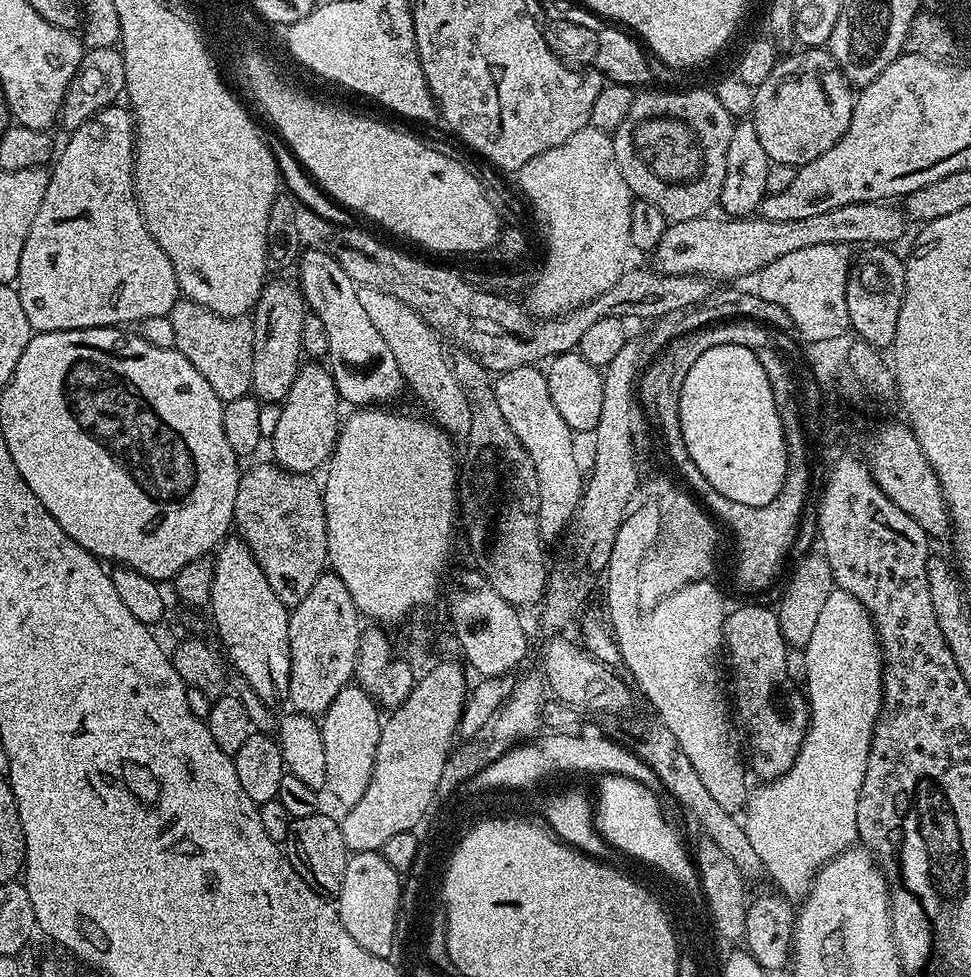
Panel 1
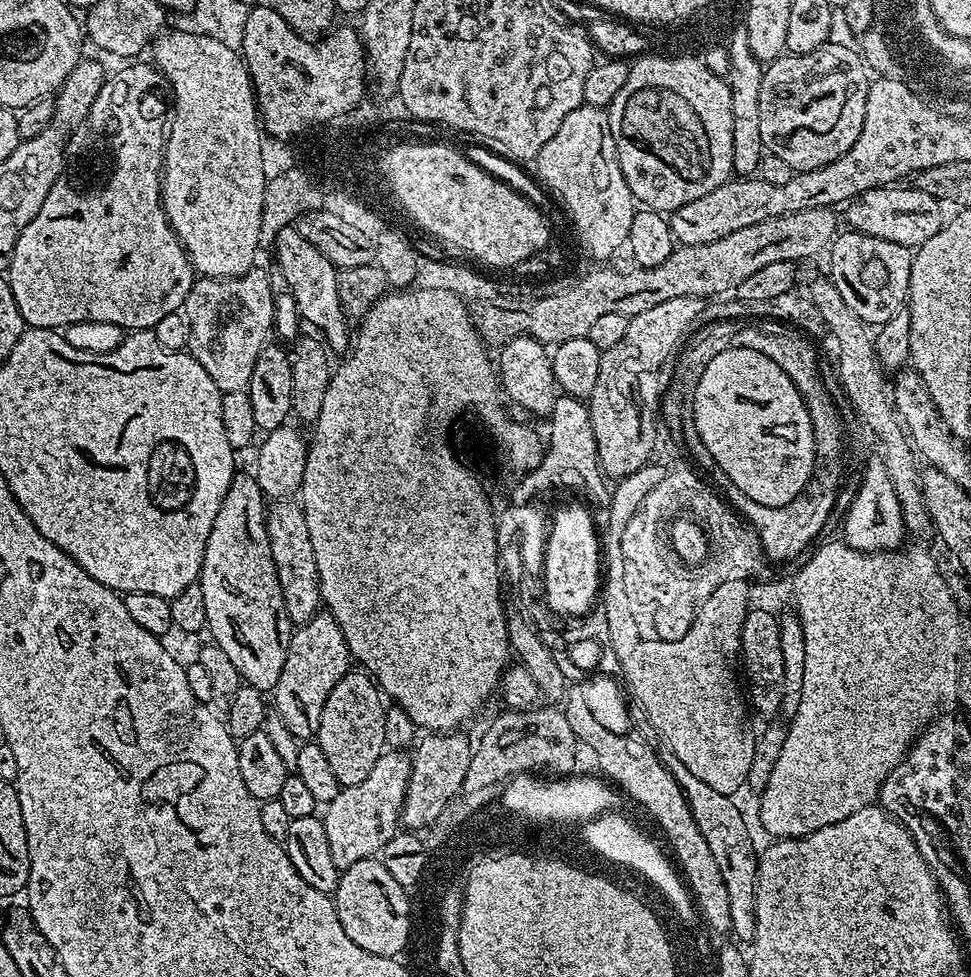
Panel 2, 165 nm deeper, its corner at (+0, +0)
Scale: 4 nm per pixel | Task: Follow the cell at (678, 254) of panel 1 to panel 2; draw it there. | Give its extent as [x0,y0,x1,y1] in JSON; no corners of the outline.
[847,186,946,250]

